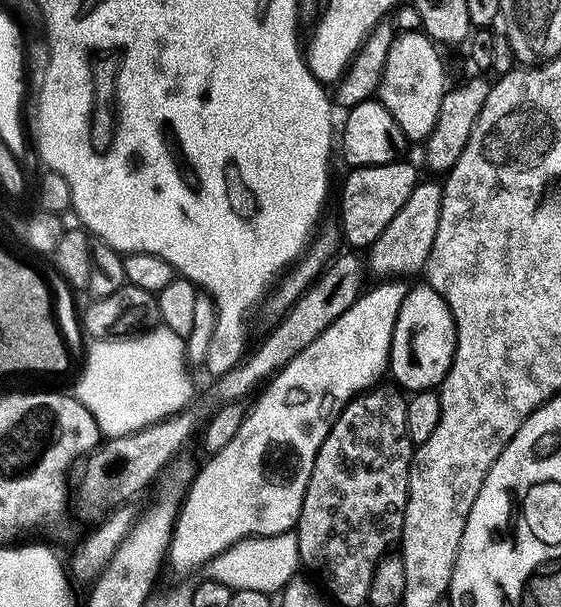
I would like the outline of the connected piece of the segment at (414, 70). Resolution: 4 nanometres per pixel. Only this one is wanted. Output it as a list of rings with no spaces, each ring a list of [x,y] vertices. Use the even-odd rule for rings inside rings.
[[[421,30],[402,32],[395,39],[388,54],[388,66],[384,70],[377,99],[386,107],[388,114],[396,118],[407,141],[425,142],[430,139],[432,130],[436,130],[436,122],[440,118],[440,105],[443,104],[448,91],[446,64],[442,61],[441,54],[443,55],[439,45]]]

